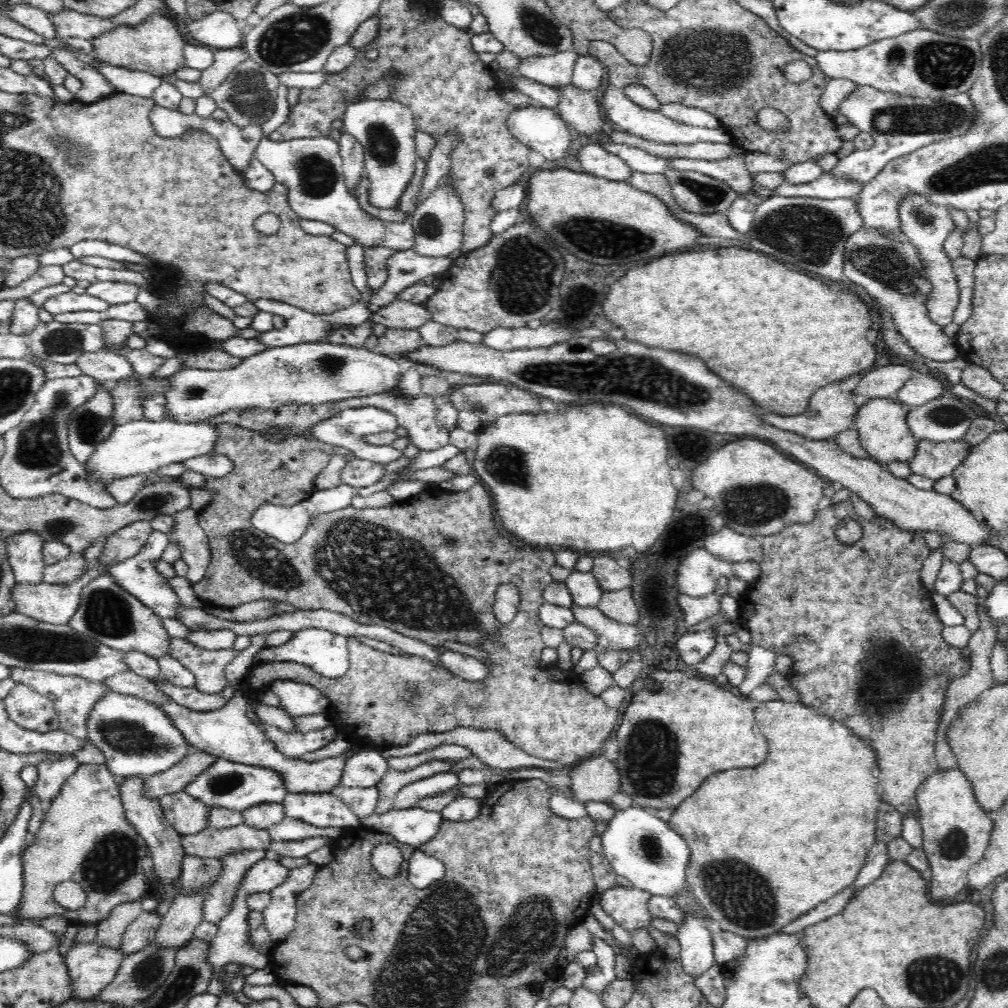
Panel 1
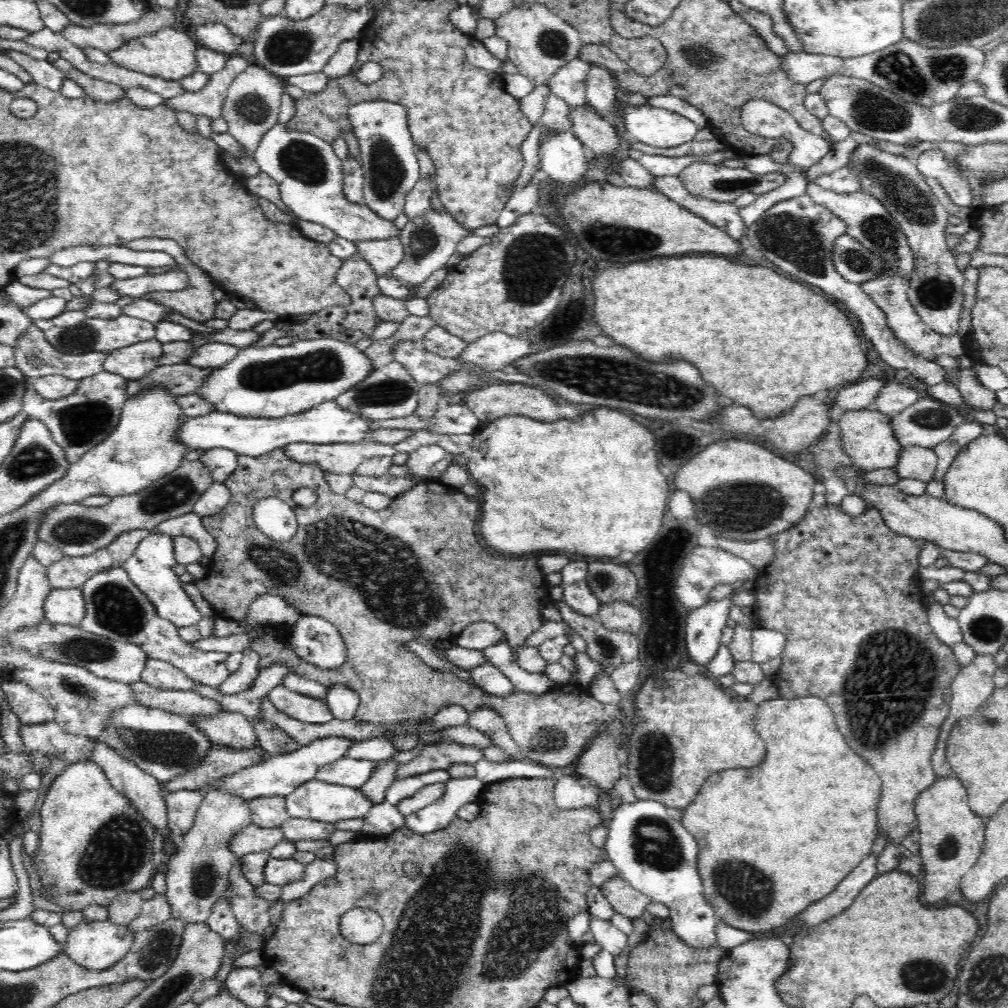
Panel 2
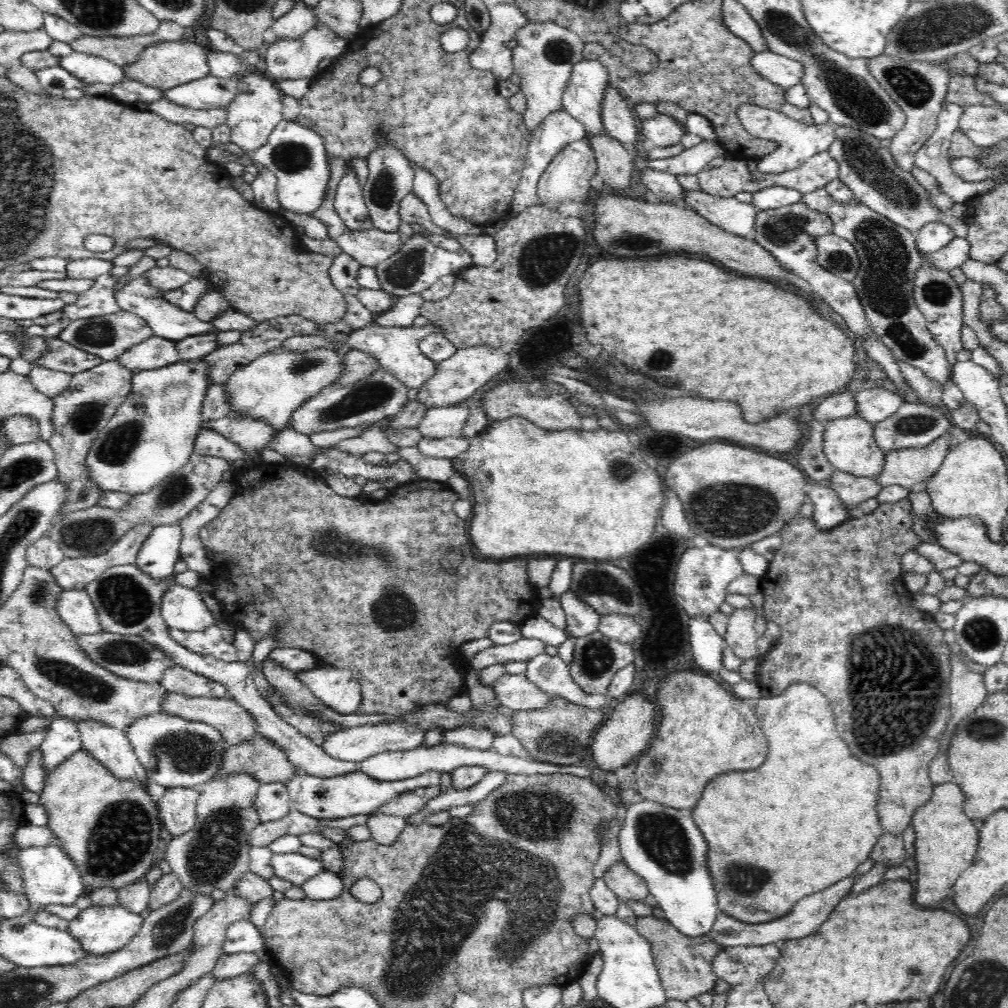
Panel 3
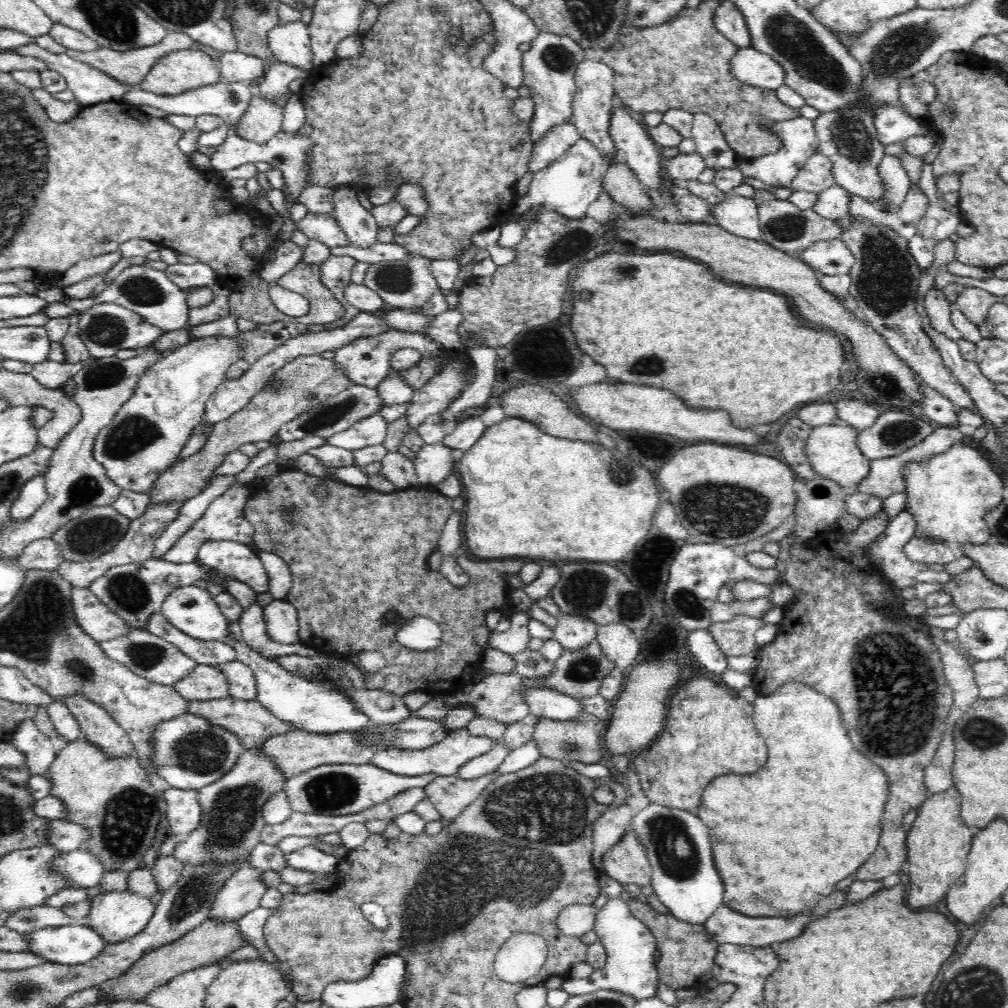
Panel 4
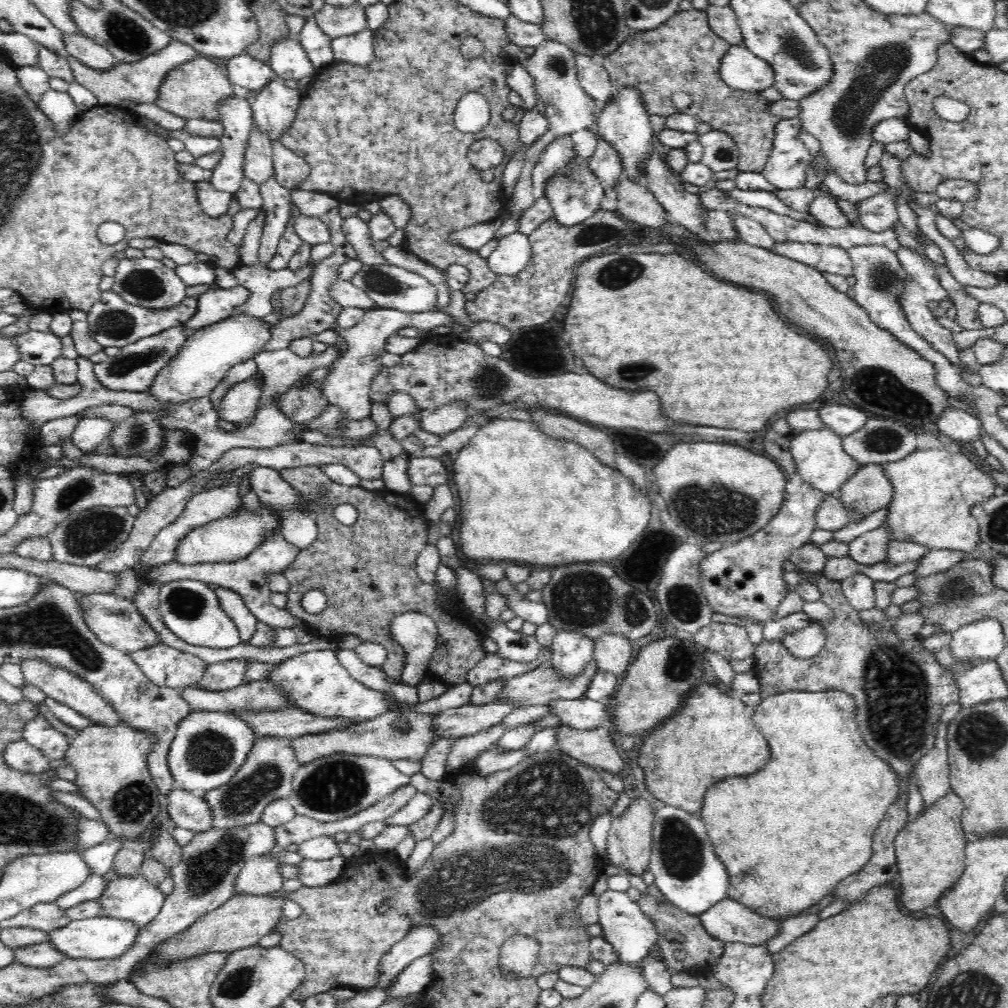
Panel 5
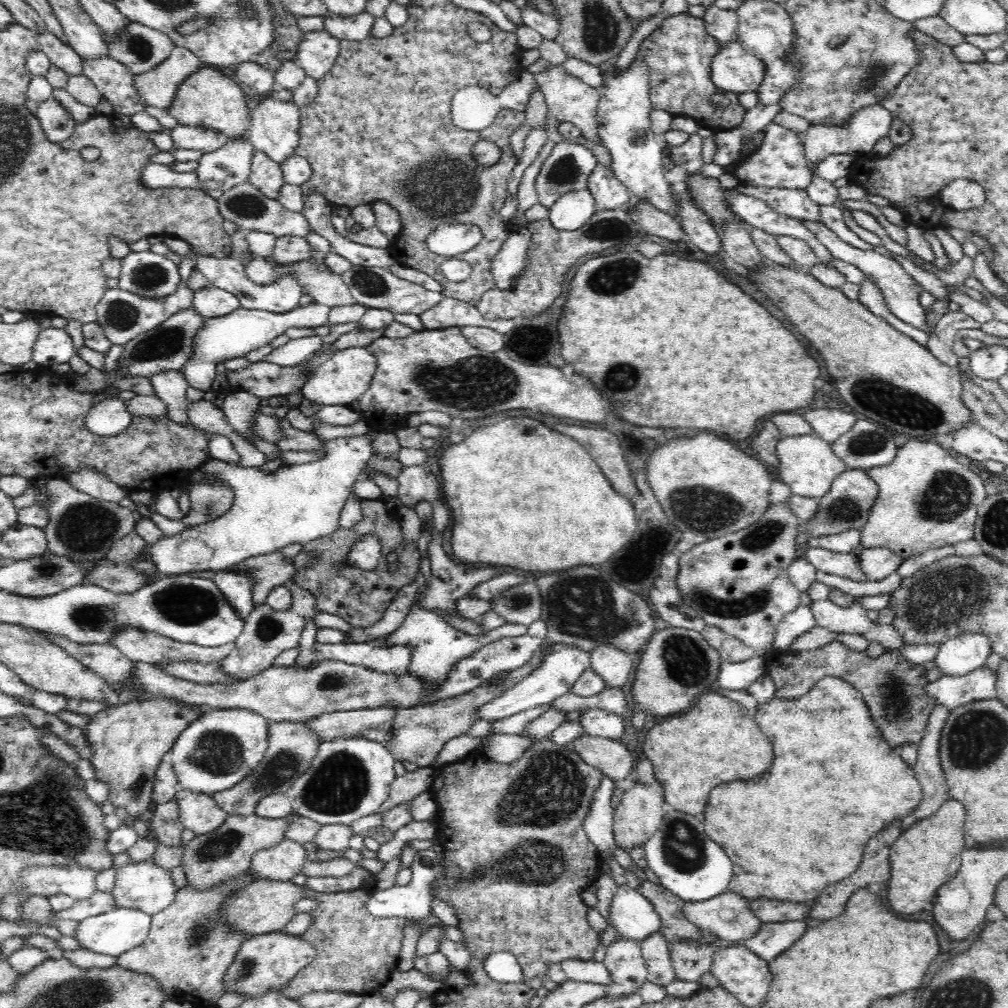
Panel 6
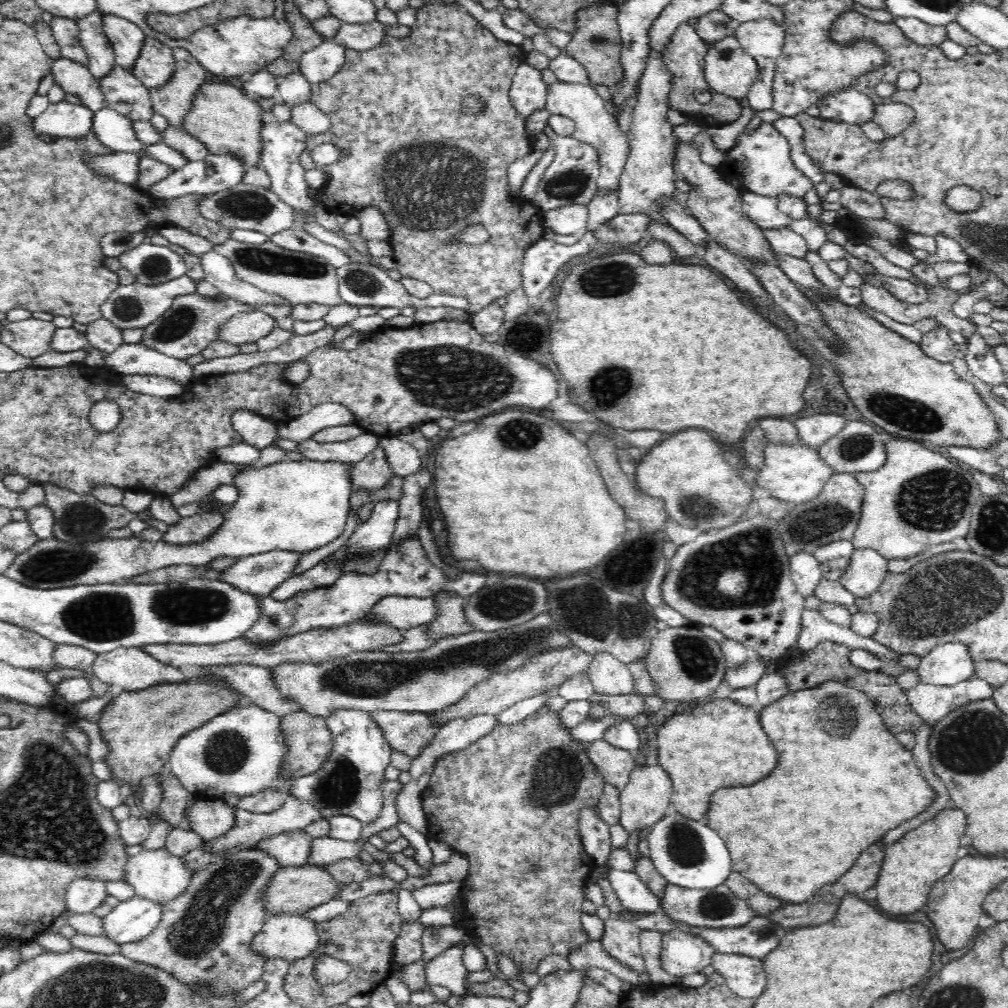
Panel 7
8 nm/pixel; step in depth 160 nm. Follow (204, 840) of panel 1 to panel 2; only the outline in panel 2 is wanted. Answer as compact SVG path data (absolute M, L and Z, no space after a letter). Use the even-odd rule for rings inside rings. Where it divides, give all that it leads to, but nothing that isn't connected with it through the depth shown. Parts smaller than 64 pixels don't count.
M252 824L234 836L234 839L230 842L229 850L241 859L248 854L270 850L284 838L281 826L261 828L256 824Z

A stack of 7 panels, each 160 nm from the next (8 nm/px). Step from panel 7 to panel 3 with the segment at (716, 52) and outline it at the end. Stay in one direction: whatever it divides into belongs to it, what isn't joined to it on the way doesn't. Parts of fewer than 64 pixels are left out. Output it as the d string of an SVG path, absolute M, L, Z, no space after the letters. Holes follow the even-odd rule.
M768 50L755 52L751 65L758 74L784 89L801 82L803 75L803 66L799 62Z

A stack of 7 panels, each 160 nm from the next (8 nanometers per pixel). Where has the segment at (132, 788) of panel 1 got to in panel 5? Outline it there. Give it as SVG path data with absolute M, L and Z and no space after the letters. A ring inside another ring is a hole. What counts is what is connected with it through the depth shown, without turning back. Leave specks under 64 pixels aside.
M26 659L25 661L20 661L19 665L24 674L25 682L37 686L48 697L74 708L78 713L90 719L92 724L111 727L120 723L118 713L116 713L114 707L105 698L102 698L98 691L90 686L88 681L78 677L78 674L70 673L70 670L50 665L46 661L38 659Z

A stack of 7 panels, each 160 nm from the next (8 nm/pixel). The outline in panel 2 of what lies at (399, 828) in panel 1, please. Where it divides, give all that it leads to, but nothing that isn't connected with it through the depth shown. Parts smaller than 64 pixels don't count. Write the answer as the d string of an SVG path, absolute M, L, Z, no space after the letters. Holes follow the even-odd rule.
M450 777L442 798L405 817L404 828L417 834L430 834L446 828L457 818L457 812L468 802L478 802L486 783L478 777Z

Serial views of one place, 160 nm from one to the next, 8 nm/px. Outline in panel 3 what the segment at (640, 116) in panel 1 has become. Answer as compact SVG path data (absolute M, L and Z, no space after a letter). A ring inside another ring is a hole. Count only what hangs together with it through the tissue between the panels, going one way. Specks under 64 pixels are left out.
M654 114L654 118L639 119L640 134L657 147L674 146L681 142L687 128L678 120L665 114Z

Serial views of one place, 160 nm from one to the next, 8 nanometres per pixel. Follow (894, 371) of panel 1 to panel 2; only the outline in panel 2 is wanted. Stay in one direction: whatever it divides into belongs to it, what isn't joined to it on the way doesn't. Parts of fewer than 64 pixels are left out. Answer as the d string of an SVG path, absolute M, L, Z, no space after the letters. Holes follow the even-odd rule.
M871 377L848 384L836 394L834 405L846 411L872 408L878 392L884 388L884 381L887 380Z

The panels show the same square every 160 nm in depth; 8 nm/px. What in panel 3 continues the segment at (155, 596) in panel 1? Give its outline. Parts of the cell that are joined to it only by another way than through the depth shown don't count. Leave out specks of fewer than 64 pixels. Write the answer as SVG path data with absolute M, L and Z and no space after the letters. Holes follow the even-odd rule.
M180 522L155 526L140 546L136 565L154 579L175 575L181 540ZM172 580L172 586L162 596L162 601L161 615L169 628L202 632L217 622L196 588L184 587Z

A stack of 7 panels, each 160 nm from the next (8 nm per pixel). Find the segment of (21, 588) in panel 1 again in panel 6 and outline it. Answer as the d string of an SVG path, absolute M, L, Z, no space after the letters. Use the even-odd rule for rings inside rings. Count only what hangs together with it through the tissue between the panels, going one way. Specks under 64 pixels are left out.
M135 628L118 630L118 632L114 634L114 638L110 638L109 644L116 646L118 650L122 651L122 654L125 654L132 661L156 663L159 665L168 664L168 662L219 663L222 658L226 658L226 656L235 649L234 642L217 647L207 647L198 644L178 642L168 637L162 637L155 632L142 632Z

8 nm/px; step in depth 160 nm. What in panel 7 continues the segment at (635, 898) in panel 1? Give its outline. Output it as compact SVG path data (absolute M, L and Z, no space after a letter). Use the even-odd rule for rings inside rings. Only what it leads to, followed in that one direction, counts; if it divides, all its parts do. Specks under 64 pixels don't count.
M658 764L638 767L636 765L631 772L628 784L621 790L621 816L619 824L629 834L656 825L662 818L665 818L665 810L671 803L672 792L672 782L670 782L670 777L662 766Z

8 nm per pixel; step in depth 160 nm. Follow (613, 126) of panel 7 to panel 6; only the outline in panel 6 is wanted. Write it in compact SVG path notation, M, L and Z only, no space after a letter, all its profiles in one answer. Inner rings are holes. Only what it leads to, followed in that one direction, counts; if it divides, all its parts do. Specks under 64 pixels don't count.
M544 39L542 44L538 46L538 50L540 51L541 58L548 60L551 64L551 67L546 72L534 74L534 79L536 79L538 87L545 96L549 114L555 116L560 123L570 122L574 124L580 130L580 133L582 133L582 137L590 140L590 142L594 142L594 144L600 144L597 108L602 90L582 82L579 78L568 74L564 70L563 62L569 56L562 48L562 45L558 44L555 40Z

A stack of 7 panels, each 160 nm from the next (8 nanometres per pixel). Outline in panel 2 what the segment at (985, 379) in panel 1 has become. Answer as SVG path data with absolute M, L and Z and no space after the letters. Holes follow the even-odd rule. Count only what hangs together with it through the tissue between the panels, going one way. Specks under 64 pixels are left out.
M974 366L961 370L959 375L958 389L964 403L971 410L992 410L992 407L997 402L997 394L986 388L979 381L979 378L976 378Z

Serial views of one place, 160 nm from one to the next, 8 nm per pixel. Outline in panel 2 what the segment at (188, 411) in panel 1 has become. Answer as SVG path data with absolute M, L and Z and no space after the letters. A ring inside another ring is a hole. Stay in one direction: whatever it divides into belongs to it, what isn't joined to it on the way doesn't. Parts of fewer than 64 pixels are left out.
M318 338L295 341L289 346L273 345L240 349L234 360L208 376L206 382L202 382L196 394L210 402L218 412L246 418L282 418L311 410L324 402L335 401L340 394L350 391L350 388L354 388L374 372L376 369L372 367L366 353L354 345L330 338Z

